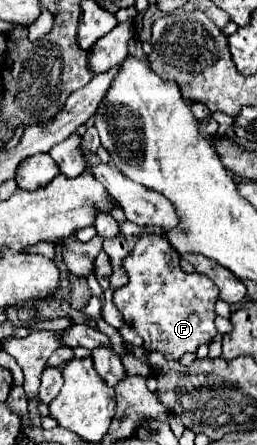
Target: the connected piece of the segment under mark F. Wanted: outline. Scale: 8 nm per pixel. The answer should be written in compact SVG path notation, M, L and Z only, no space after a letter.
M143 235L123 261L123 269L129 277L127 285L113 293L113 303L125 317L125 323L135 327L143 337L143 347L147 351L159 351L173 361L185 353L195 353L199 345L211 343L217 337L213 325L215 301L219 297L217 285L201 273L183 273L179 259L179 253L163 235Z

